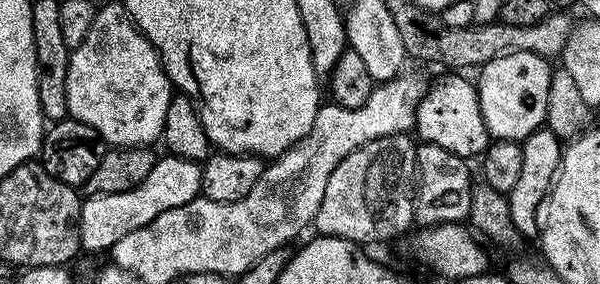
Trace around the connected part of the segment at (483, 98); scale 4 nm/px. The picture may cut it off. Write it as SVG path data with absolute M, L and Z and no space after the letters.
M511 53L486 63L478 75L481 76L476 76L475 86L479 105L494 140L524 141L531 133L546 126L547 97L553 76L550 60L535 53Z

